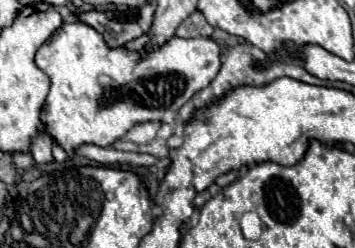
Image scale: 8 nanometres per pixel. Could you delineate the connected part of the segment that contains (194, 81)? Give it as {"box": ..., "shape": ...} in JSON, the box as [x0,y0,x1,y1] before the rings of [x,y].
{"box":[36,23,222,155],"shape":[[[64,23],[64,25],[38,49],[38,53],[36,53],[36,65],[38,65],[38,67],[50,77],[50,81],[52,81],[50,93],[48,93],[46,103],[44,103],[42,107],[41,120],[44,121],[46,131],[52,135],[52,139],[54,139],[68,155],[74,155],[74,149],[80,147],[80,145],[84,145],[84,143],[94,143],[94,145],[100,145],[100,147],[108,147],[108,145],[112,145],[114,141],[118,141],[120,137],[124,137],[126,131],[128,131],[130,127],[134,127],[136,123],[146,123],[146,121],[160,123],[160,121],[162,121],[162,115],[164,115],[168,109],[178,111],[196,91],[208,87],[208,83],[216,77],[216,73],[218,73],[218,69],[220,69],[220,53],[222,53],[222,49],[220,49],[220,45],[218,45],[214,39],[202,39],[202,37],[198,37],[198,39],[180,39],[180,37],[172,37],[166,45],[162,45],[162,47],[158,47],[158,49],[152,49],[152,51],[148,51],[148,53],[142,57],[138,51],[128,51],[126,47],[108,49],[108,47],[104,45],[104,39],[100,37],[100,33],[96,33],[96,29],[92,29],[92,27],[84,25],[84,23]]]}

